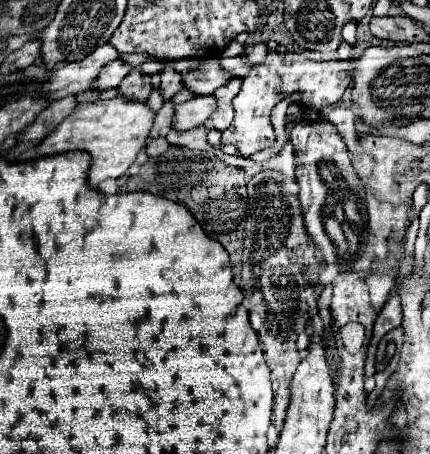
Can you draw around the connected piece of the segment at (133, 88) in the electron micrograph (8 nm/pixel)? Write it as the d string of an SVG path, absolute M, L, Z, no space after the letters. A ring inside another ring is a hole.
M132 69L130 75L126 75L126 79L122 79L122 83L118 85L118 95L124 99L146 101L150 91L152 91L150 77L142 75L138 69Z

